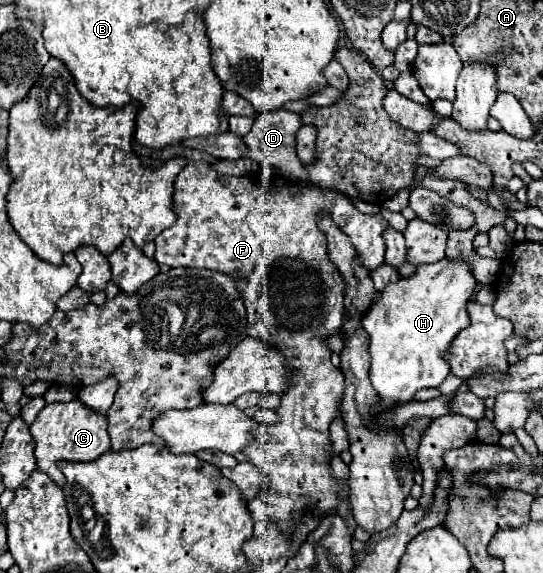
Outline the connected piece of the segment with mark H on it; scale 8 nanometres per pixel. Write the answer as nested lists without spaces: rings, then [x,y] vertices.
[[[448,257],[438,263],[418,265],[414,275],[402,277],[398,283],[386,285],[386,291],[380,291],[362,325],[370,335],[370,377],[382,405],[412,401],[416,391],[438,387],[446,379],[450,365],[444,353],[452,339],[470,325],[466,305],[474,291],[476,279],[470,265],[464,259],[450,261]]]

